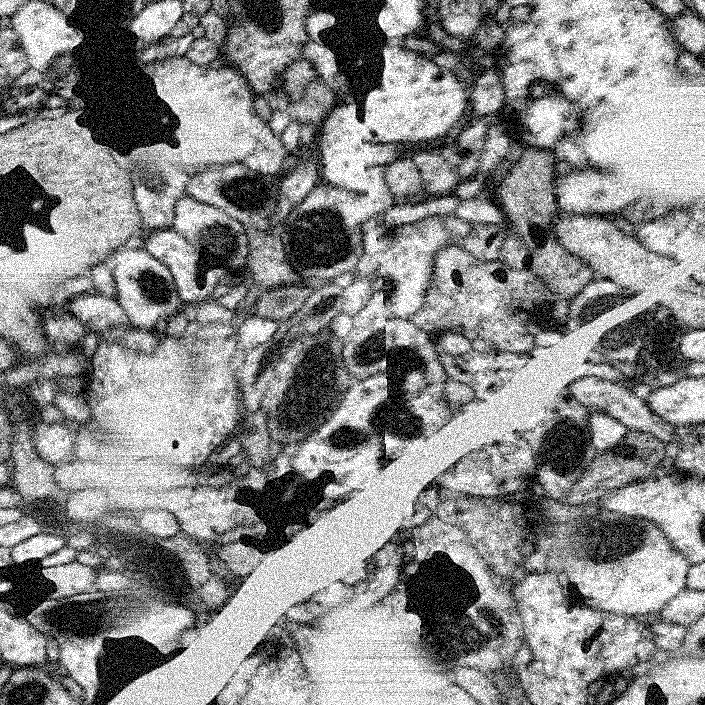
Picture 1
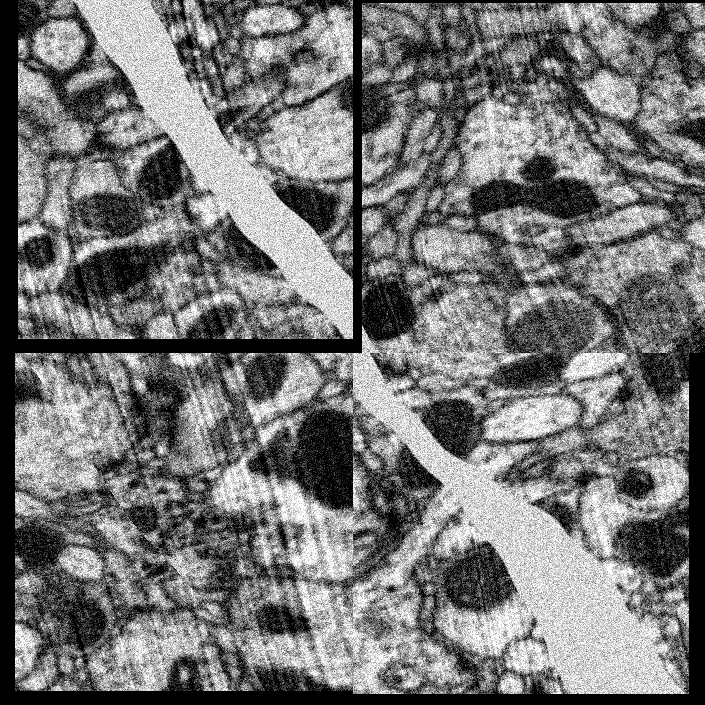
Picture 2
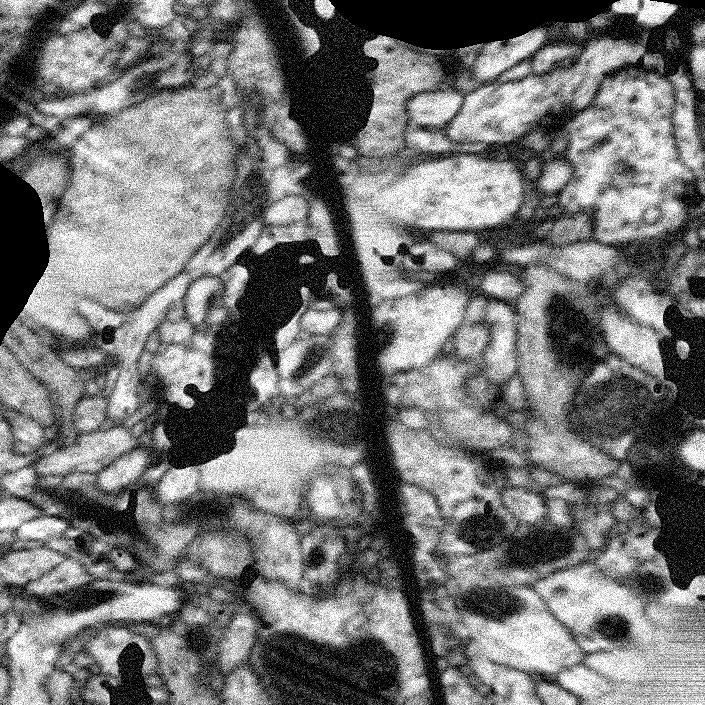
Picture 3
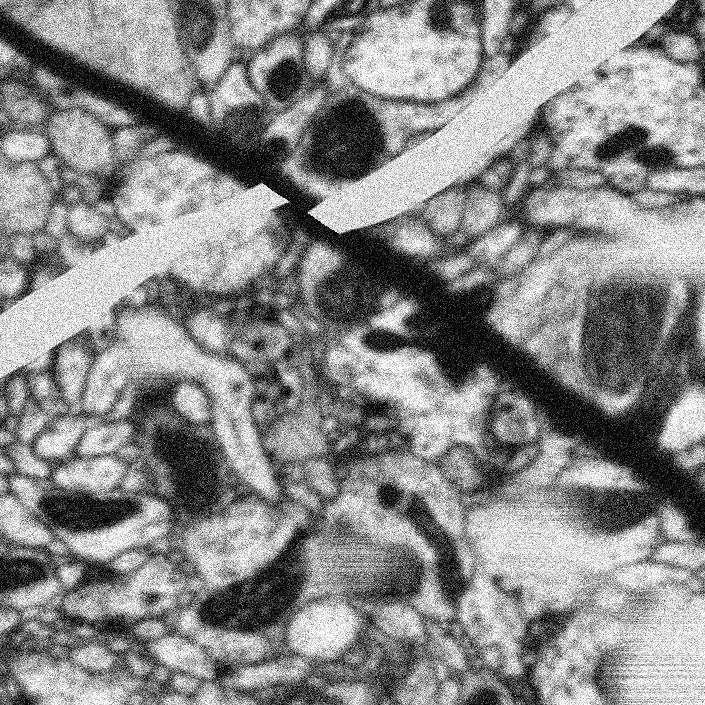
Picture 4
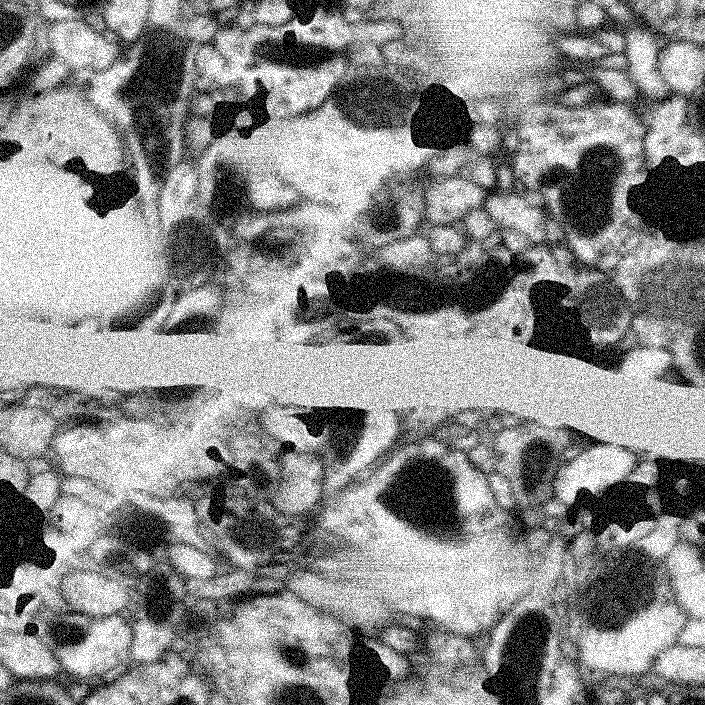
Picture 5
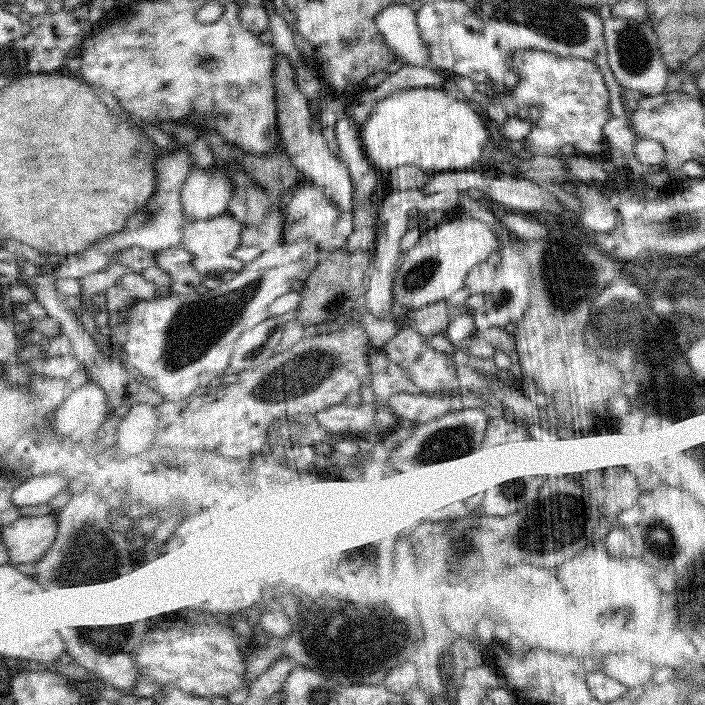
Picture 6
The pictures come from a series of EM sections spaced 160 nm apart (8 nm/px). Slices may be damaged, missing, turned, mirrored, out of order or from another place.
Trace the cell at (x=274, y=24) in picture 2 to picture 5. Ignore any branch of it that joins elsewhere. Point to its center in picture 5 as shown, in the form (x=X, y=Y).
(x=272, y=13)

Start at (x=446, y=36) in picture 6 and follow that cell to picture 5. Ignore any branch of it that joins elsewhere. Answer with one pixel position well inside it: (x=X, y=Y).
(x=300, y=63)

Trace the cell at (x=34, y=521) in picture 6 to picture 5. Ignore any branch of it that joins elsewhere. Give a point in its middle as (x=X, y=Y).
(x=91, y=593)

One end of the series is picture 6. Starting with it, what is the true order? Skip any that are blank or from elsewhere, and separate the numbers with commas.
6, 3, 1, 4, 2, 5

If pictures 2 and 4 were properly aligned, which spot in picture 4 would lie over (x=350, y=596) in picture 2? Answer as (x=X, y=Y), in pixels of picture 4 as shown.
(x=450, y=495)

